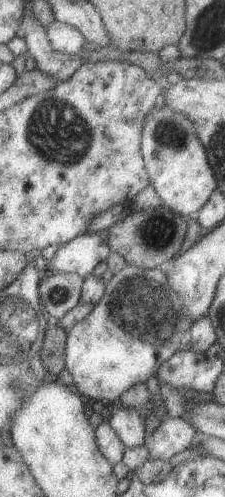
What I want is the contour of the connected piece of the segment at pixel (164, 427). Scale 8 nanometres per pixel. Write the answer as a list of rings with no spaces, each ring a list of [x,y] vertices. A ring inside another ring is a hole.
[[[165,417],[152,437],[146,438],[145,447],[156,460],[171,460],[175,455],[191,448],[196,435],[195,425],[181,417]]]

